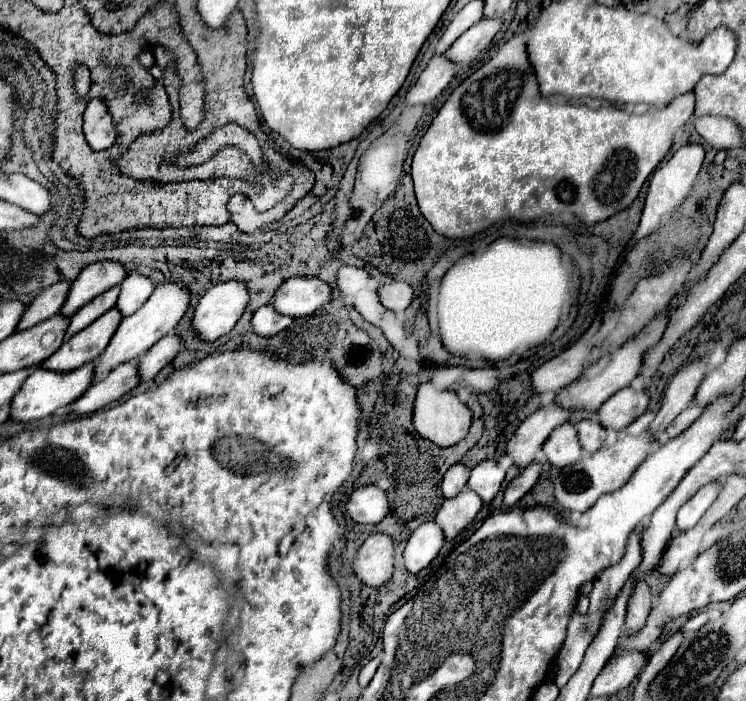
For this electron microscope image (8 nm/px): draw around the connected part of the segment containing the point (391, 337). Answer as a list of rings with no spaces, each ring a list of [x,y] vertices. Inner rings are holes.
[[[341,266],[337,272],[337,286],[343,296],[351,296],[355,310],[373,326],[381,328],[385,338],[391,342],[395,350],[401,350],[407,332],[403,322],[395,316],[395,312],[383,308],[377,296],[377,286],[373,284],[371,276],[363,268]]]

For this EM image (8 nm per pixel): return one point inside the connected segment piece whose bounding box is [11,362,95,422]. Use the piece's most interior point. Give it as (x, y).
(45, 391)

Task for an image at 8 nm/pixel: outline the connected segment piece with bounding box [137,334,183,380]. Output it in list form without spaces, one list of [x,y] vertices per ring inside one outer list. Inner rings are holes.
[[[167,334],[163,336],[153,348],[149,348],[147,354],[143,354],[139,364],[139,374],[143,380],[153,380],[163,366],[167,366],[179,352],[183,350],[183,338],[179,334]]]

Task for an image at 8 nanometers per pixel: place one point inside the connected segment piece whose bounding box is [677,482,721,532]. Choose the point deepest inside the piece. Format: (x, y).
(690, 514)

